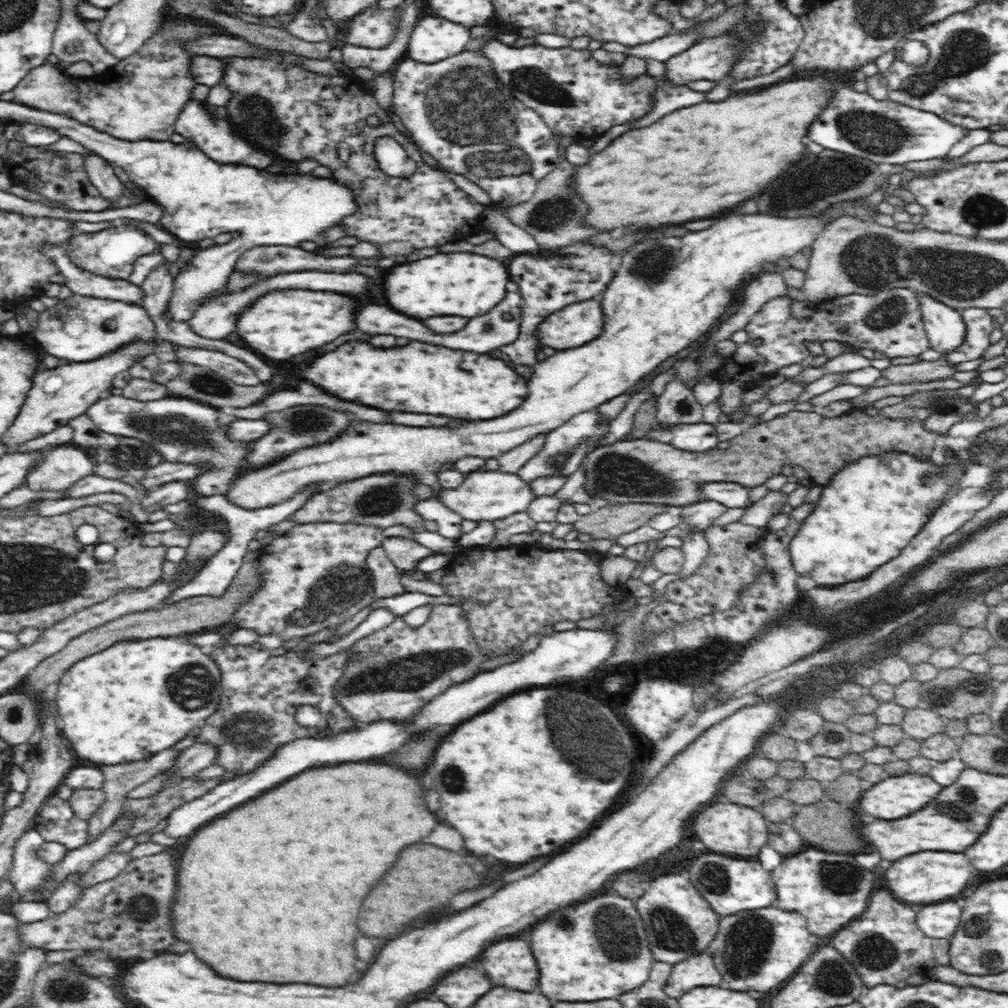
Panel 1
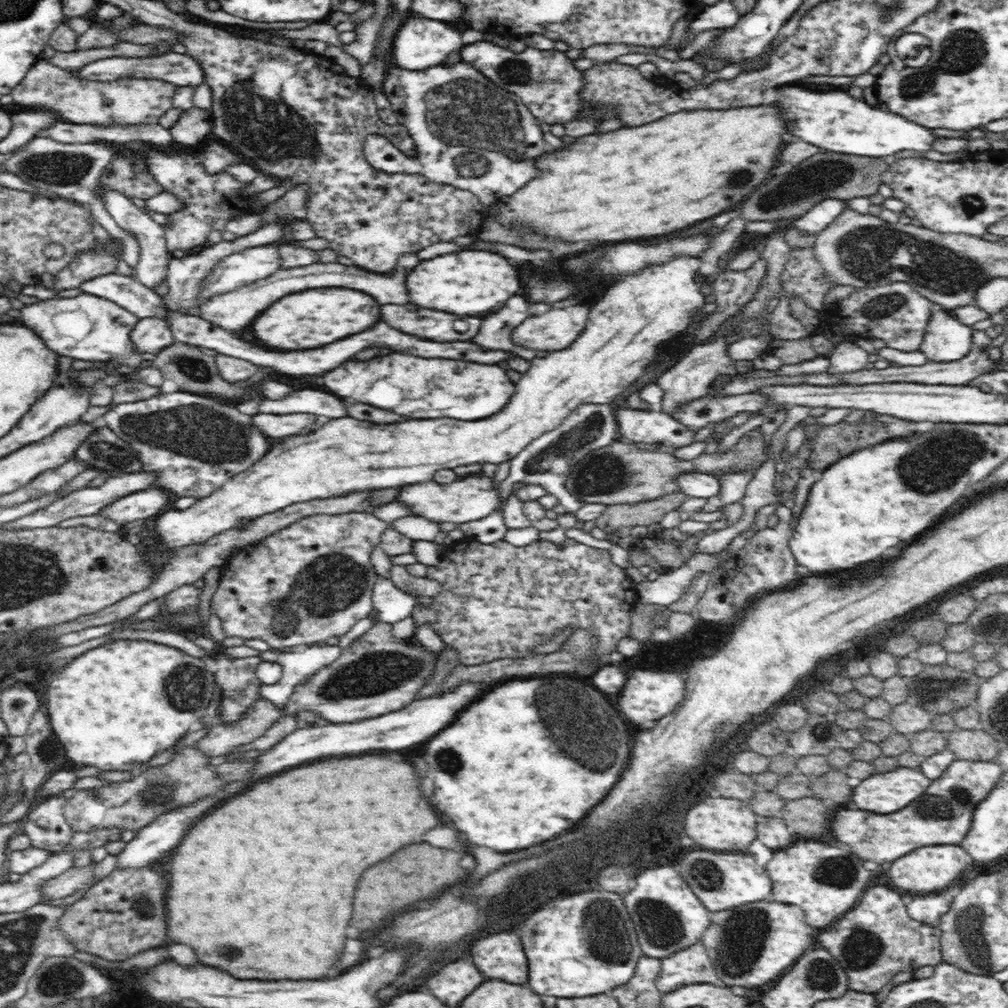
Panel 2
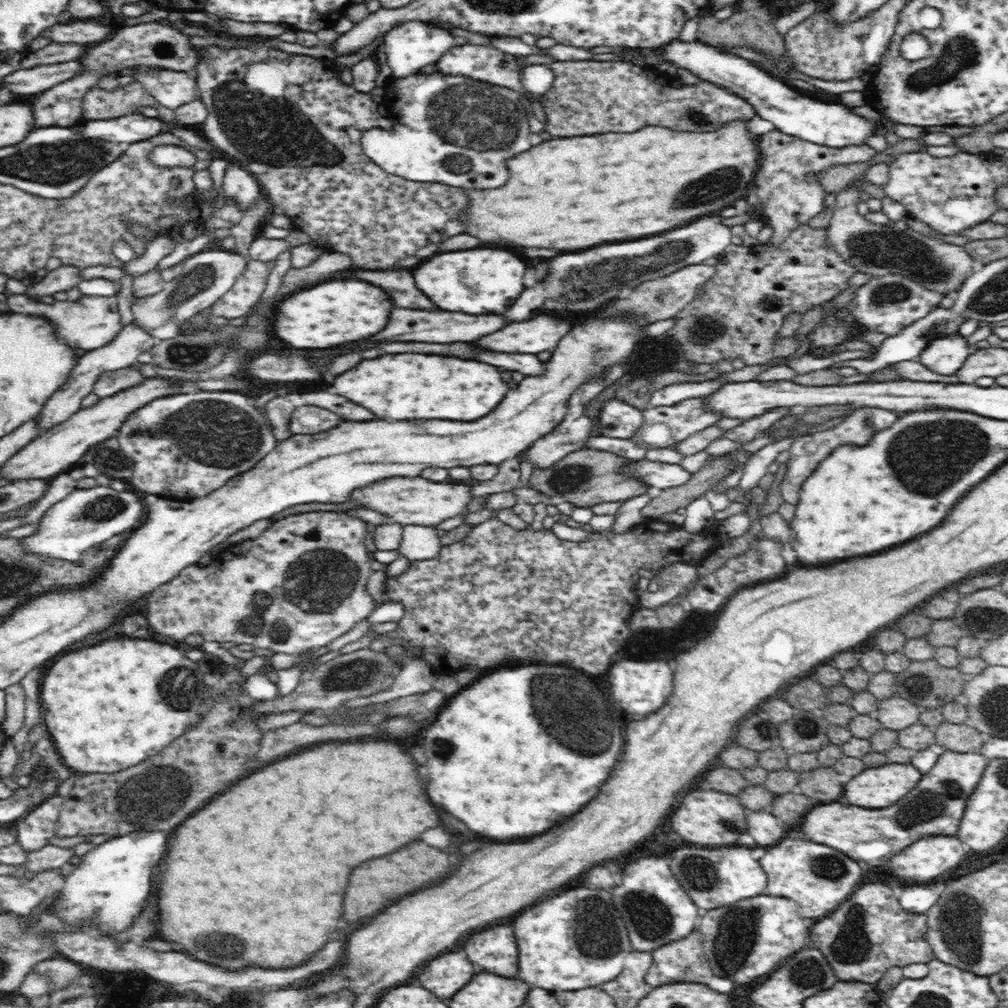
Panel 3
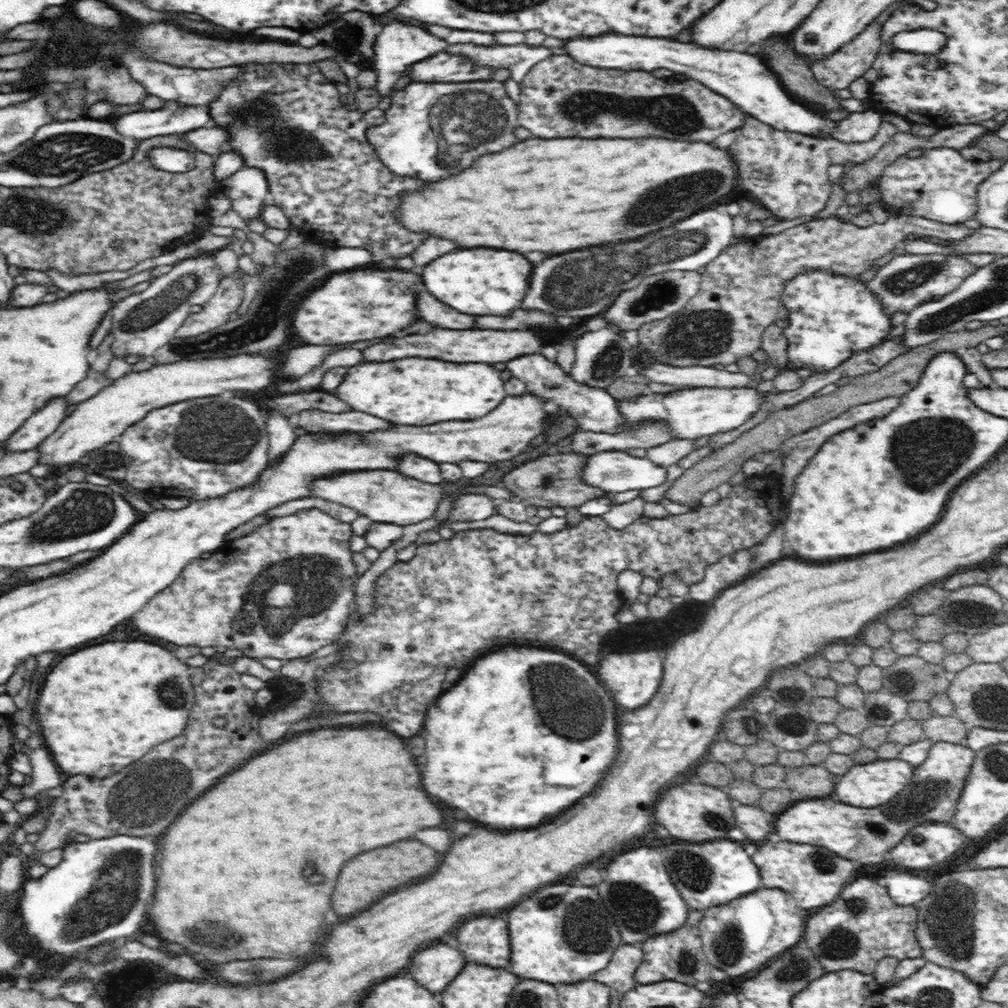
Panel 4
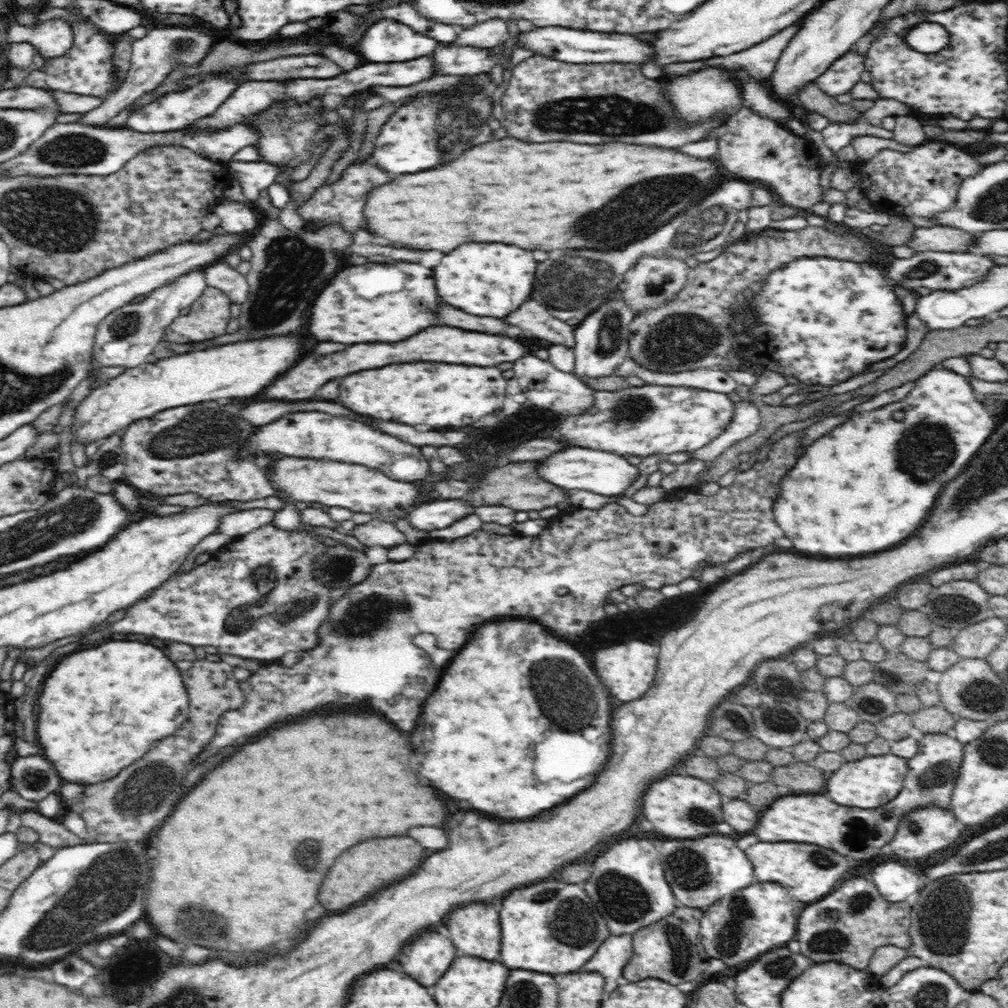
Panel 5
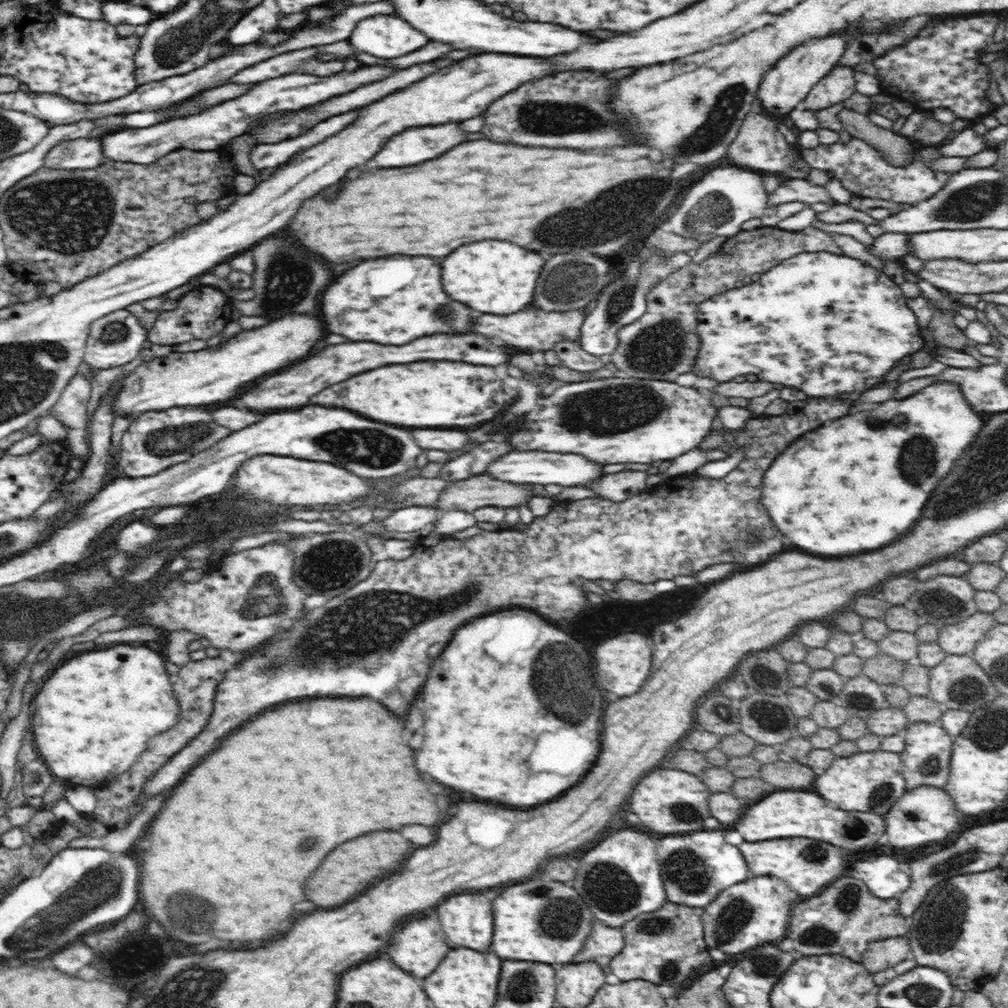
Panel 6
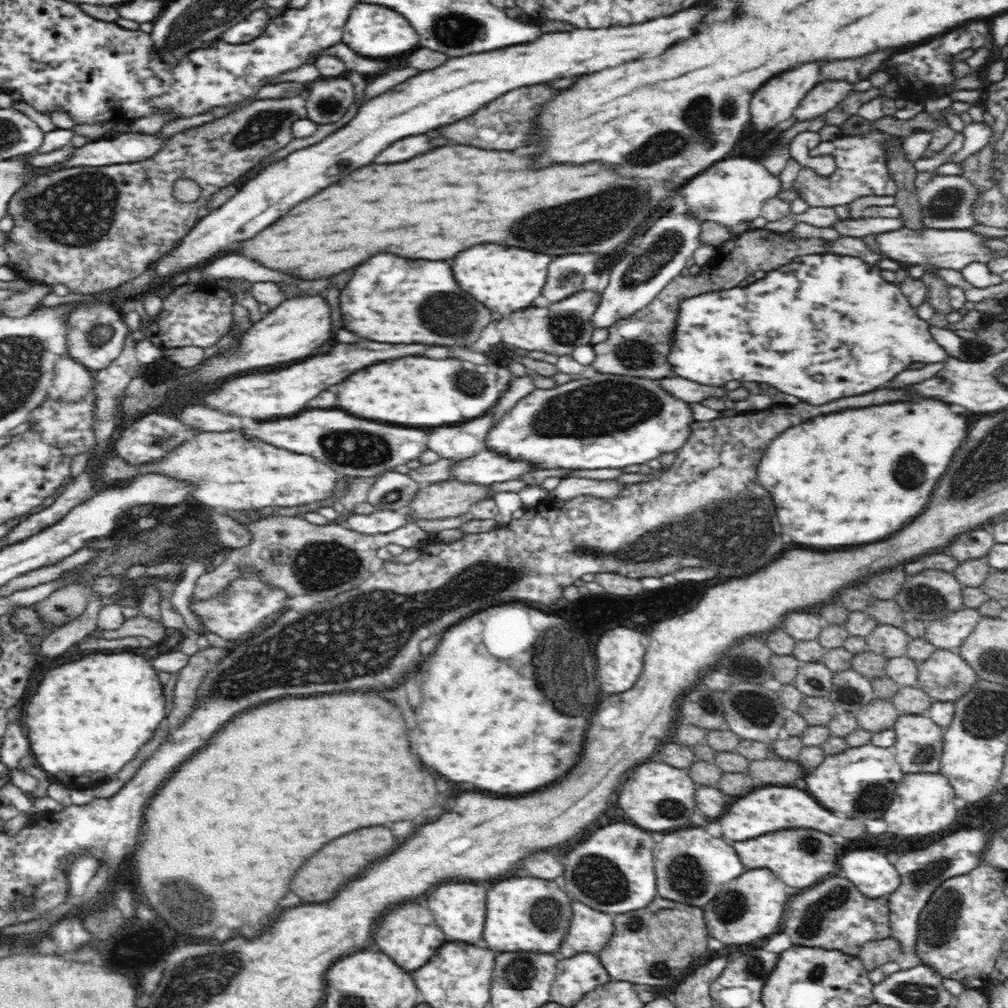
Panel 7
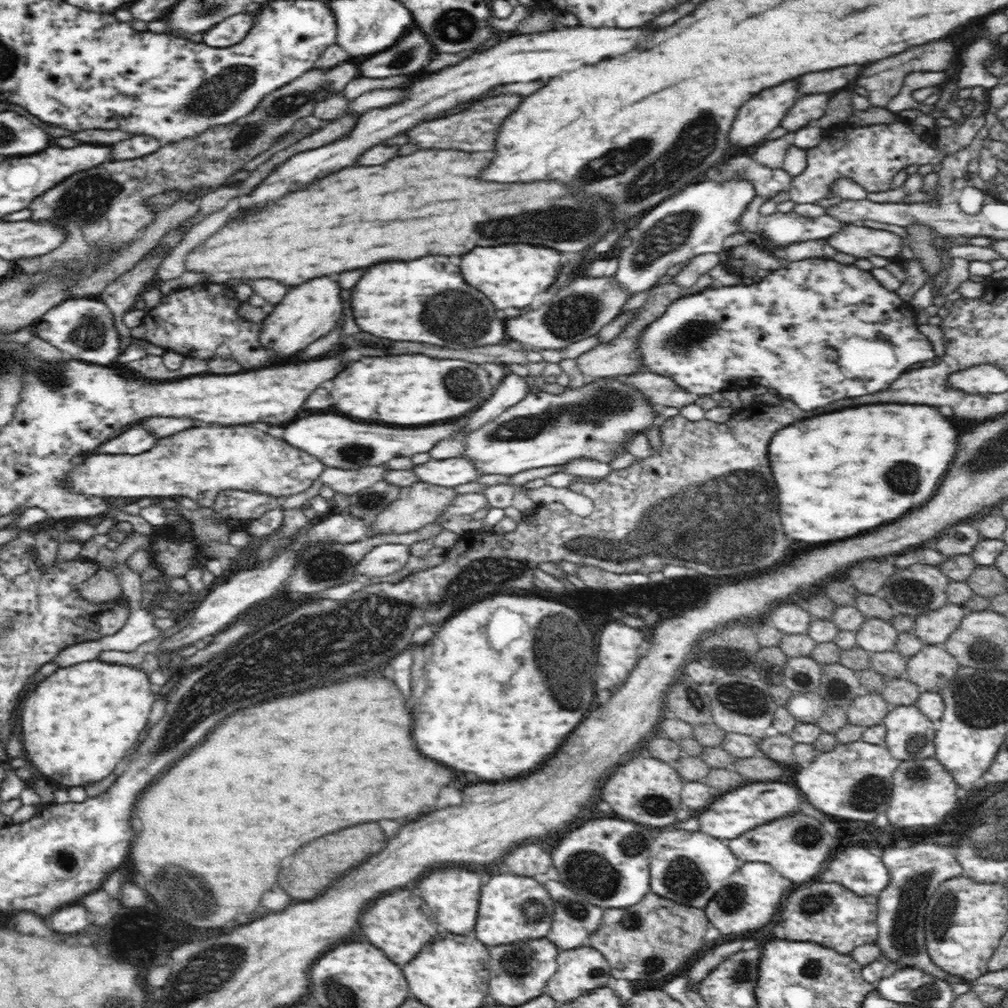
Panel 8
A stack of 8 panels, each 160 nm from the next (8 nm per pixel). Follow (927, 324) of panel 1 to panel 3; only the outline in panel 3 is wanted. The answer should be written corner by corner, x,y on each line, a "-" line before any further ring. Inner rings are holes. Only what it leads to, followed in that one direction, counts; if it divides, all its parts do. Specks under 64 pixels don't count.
952,334
932,340
921,352
918,361
933,373
950,376
959,371
970,353
966,339

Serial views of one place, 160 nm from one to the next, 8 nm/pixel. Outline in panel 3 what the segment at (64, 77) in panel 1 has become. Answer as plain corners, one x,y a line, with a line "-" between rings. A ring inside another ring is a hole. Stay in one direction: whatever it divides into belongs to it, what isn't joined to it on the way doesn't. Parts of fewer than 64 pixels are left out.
138,82
107,93
97,87
90,89
83,96
81,108
84,120
110,120
136,113
136,106
158,106
156,99

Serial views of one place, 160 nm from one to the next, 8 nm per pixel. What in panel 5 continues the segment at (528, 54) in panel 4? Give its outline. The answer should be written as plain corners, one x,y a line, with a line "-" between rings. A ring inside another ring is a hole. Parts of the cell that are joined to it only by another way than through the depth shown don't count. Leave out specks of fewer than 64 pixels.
440,46
434,52
434,60
440,64
440,72
460,77
480,75
480,72
490,73
498,58
500,55
490,56
486,50
472,46

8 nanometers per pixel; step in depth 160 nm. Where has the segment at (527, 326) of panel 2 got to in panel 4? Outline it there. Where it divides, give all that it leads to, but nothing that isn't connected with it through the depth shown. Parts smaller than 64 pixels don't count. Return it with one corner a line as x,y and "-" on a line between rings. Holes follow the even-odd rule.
430,330
426,334
402,336
390,342
380,342
362,352
364,362
368,360
400,360
404,356
432,356
436,360
452,360
452,362
508,362
524,354
536,354
542,350
542,338
534,330

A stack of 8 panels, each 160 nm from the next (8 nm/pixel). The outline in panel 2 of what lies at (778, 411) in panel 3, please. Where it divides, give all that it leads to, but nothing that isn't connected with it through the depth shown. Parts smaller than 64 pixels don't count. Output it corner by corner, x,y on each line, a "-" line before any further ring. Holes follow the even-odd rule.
728,472
718,477
719,492
717,496
708,499
704,512
714,512
720,508
740,502
745,498
748,483
754,472

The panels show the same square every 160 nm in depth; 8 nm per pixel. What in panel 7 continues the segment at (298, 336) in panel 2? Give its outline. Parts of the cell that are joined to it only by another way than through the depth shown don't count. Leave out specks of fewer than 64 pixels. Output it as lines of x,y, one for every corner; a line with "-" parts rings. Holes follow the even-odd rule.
376,254
360,264
340,292
340,308
348,330
386,344
468,346
492,322
484,304
456,288
446,262
406,260
394,254

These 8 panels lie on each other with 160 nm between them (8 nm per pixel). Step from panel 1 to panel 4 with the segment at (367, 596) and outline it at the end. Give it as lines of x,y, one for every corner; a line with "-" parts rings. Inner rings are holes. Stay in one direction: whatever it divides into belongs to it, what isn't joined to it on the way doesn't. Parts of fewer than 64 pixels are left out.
318,508
303,509
291,516
274,518
244,537
224,542
208,558
192,560
168,588
155,594
136,614
132,614
128,619
140,632
144,632
148,636
162,638
162,640
172,642
176,646
198,646
200,648
225,646
226,648
234,648
234,650
242,650
245,656
258,660
261,658
286,660
308,656
323,646
337,642
345,630
345,624
348,623
350,614
352,614
350,604
354,600
354,592
350,590
350,586
356,580
356,568
352,561
352,554
356,554
356,548
352,548
352,540
356,540
356,536
352,536
352,534
352,524
337,520

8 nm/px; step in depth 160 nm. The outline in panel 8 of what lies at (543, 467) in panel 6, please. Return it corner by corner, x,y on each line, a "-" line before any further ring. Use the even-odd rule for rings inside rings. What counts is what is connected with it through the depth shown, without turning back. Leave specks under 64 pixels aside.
462,457
444,460
430,459
422,464
414,464
410,471
420,482
440,485
452,489
458,484
468,484
481,474
476,471
474,463

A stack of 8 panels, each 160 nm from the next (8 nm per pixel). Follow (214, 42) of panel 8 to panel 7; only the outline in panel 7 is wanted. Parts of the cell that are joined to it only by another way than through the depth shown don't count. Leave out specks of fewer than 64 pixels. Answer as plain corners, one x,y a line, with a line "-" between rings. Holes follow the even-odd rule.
254,10
234,26
230,27
221,35
220,40
227,44
248,44
249,41
259,38
269,24
266,10

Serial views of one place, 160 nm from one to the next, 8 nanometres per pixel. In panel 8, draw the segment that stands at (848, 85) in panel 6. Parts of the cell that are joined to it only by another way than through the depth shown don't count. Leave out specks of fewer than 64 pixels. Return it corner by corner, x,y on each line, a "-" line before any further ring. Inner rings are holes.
818,93
800,98
792,106
788,116
784,115
783,120
780,122
780,127
786,129
786,132
794,132
808,126
811,120
819,119
824,114
830,96
831,93

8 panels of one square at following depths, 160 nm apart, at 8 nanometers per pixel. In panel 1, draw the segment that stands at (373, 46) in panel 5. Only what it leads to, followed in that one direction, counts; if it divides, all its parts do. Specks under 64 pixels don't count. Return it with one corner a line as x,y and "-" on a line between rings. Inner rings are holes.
428,15
418,20
418,24
414,26
410,34
407,50
403,56
414,61
434,64
436,60
444,60
449,56
462,53
464,47
468,44
468,40
470,40
470,31
466,26

